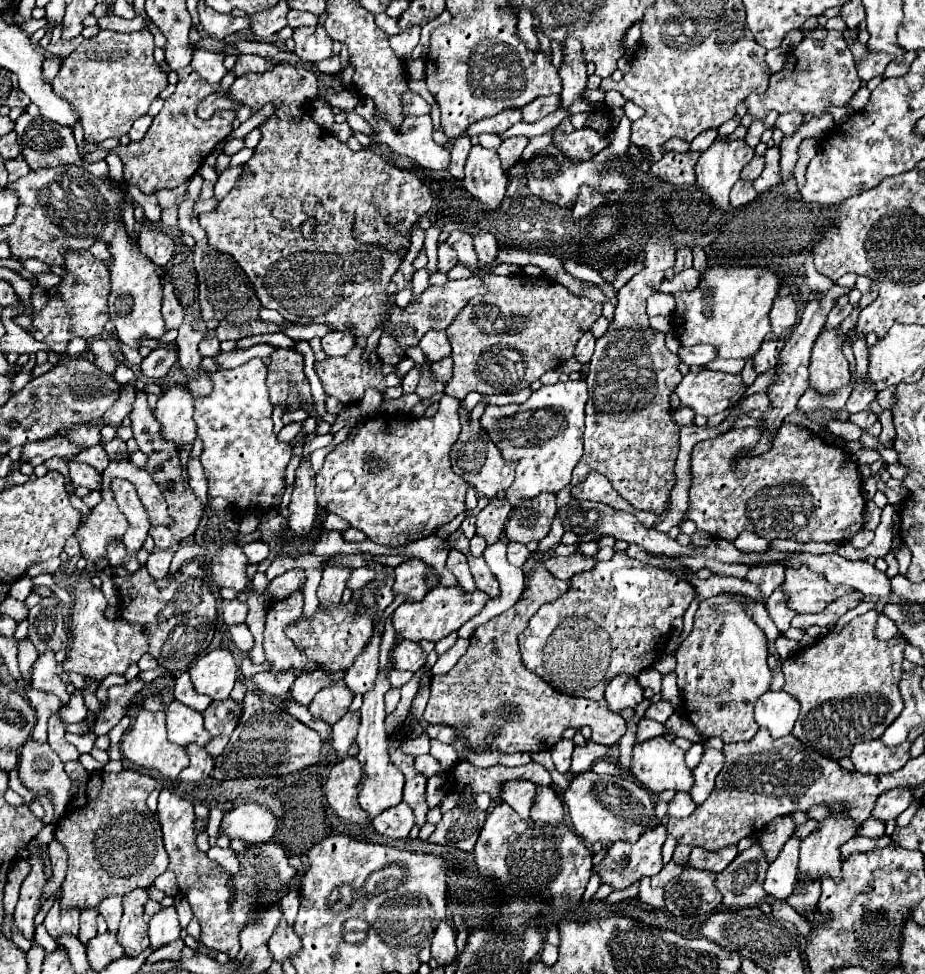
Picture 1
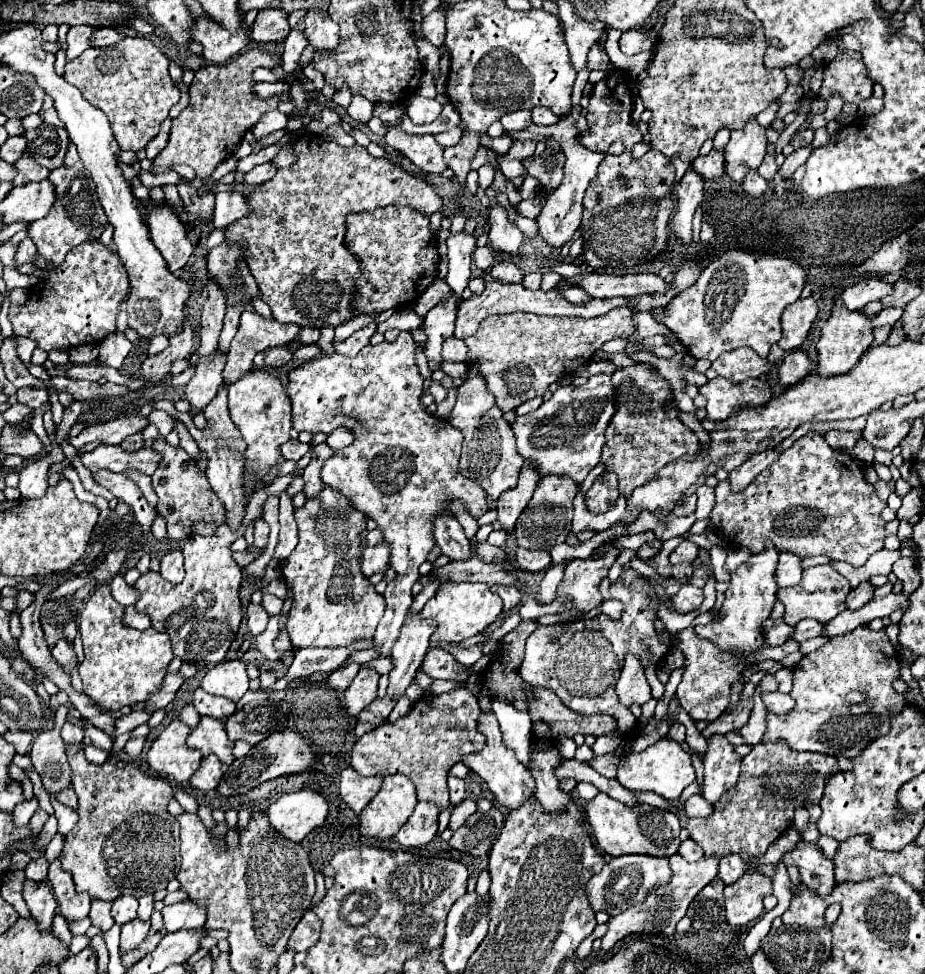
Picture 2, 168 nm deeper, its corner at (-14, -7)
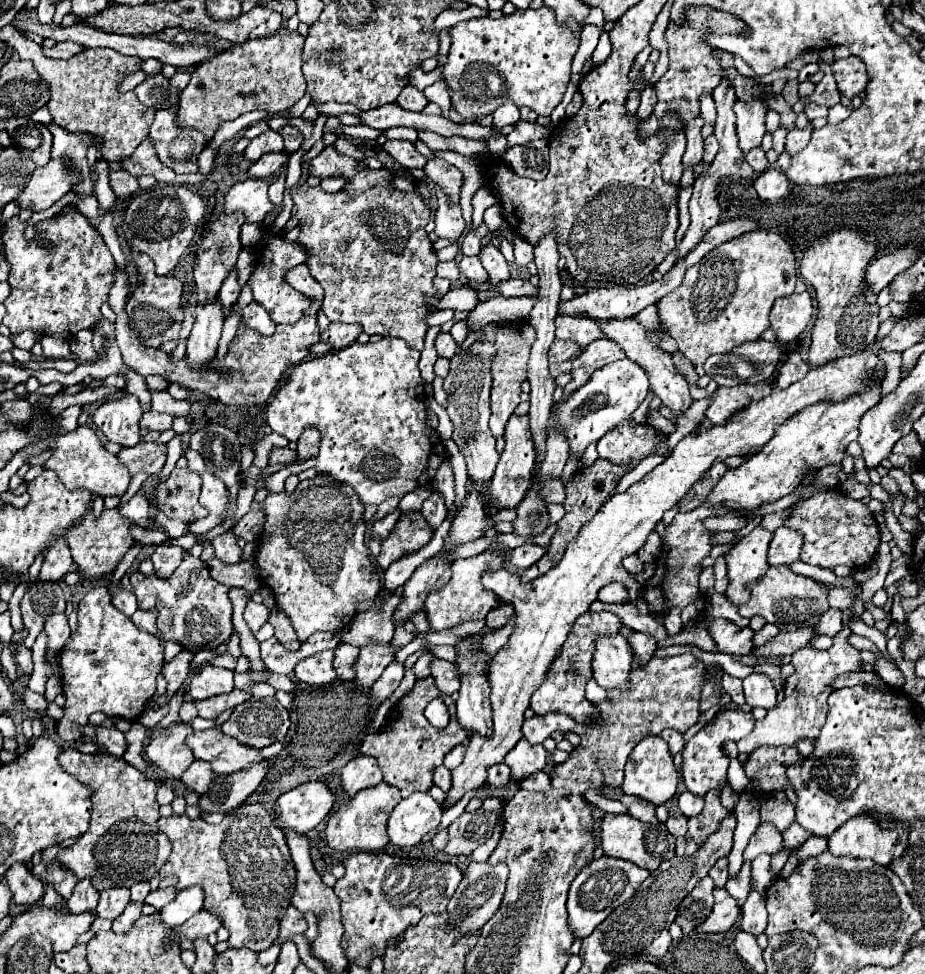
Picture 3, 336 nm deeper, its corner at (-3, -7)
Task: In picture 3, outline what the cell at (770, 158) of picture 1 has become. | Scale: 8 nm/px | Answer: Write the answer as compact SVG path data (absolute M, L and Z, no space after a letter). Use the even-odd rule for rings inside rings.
M809 124L805 130L799 130L799 128L795 128L795 130L791 130L789 134L787 134L787 142L785 142L785 152L789 154L789 156L797 156L807 144L809 144L809 138L811 138L811 132L813 132L813 126Z

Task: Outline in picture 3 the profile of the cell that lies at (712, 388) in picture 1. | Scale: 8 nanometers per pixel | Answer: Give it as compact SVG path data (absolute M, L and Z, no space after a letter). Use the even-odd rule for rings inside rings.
M765 382L759 384L739 384L733 388L719 386L711 394L711 404L705 410L705 416L713 424L725 424L737 410L745 408L753 400L761 400L771 394L771 386Z

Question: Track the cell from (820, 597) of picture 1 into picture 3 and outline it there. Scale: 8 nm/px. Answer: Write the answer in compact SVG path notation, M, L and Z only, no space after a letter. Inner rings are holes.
M769 568L759 582L751 584L751 600L739 608L739 614L747 618L759 614L767 622L779 626L781 630L787 630L801 626L813 628L819 622L819 616L823 616L823 612L827 610L829 610L827 586L823 582L795 574L789 568Z

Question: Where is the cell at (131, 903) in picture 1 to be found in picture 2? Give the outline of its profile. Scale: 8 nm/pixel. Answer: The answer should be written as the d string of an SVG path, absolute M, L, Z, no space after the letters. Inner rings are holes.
M146 894L146 896L140 898L140 908L138 908L138 918L140 920L150 920L152 904L154 904L154 896L152 894Z

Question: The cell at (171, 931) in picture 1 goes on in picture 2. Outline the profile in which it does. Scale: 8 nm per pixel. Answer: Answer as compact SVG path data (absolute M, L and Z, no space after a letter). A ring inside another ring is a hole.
M192 900L172 904L172 906L164 906L162 916L164 916L164 926L168 932L202 928L206 922L206 910Z

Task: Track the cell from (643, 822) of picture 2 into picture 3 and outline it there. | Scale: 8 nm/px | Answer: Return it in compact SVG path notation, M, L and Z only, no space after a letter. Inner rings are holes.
M605 814L599 826L599 840L605 856L629 860L647 870L655 870L663 860L675 856L675 836L667 832L667 826L663 822L645 824L631 818L629 814Z

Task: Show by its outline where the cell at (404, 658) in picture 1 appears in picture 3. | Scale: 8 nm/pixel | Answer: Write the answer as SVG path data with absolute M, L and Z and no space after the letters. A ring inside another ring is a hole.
M435 658L429 664L429 670L431 670L431 678L435 680L435 686L443 694L453 694L453 692L459 690L459 670L455 668L453 662Z

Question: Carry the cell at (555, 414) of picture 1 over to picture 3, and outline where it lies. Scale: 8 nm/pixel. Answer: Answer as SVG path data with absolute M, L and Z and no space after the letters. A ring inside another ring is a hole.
M623 358L615 364L607 364L595 370L591 380L587 380L583 388L577 388L571 396L553 402L551 420L547 422L547 432L551 428L563 432L563 436L567 436L571 456L581 458L589 444L603 438L615 424L629 418L637 410L637 406L645 400L647 390L649 390L649 380L643 368L639 368L639 364L631 362L629 358Z

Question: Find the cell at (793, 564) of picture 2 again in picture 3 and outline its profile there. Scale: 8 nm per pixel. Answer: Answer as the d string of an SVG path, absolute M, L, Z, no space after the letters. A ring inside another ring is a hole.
M777 528L773 534L773 540L769 544L769 564L779 566L791 566L799 560L799 550L803 544L803 536L791 528Z

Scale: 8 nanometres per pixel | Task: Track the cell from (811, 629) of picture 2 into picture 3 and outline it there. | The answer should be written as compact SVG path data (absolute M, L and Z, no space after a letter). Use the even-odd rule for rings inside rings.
M765 624L757 634L755 634L755 646L763 646L767 644L771 638L775 638L775 634L779 634L781 630L775 624Z

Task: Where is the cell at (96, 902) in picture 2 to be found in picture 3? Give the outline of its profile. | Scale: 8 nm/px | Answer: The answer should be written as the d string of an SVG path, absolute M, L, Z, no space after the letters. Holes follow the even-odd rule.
M79 880L73 890L73 896L67 900L67 906L71 908L73 914L83 914L83 912L95 914L97 900L99 892L91 886L91 880Z

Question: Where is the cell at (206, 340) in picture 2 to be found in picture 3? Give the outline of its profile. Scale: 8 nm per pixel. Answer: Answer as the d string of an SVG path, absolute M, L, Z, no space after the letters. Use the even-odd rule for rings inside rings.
M235 212L235 214L229 214L229 216L221 216L219 220L215 220L211 224L209 234L201 242L199 252L197 252L197 260L195 260L195 266L193 266L197 292L199 292L199 304L207 304L213 298L217 298L217 292L219 292L223 280L227 278L227 272L231 272L231 268L235 266L237 254L241 250L239 228L241 228L243 222L245 222L245 216L241 212Z

